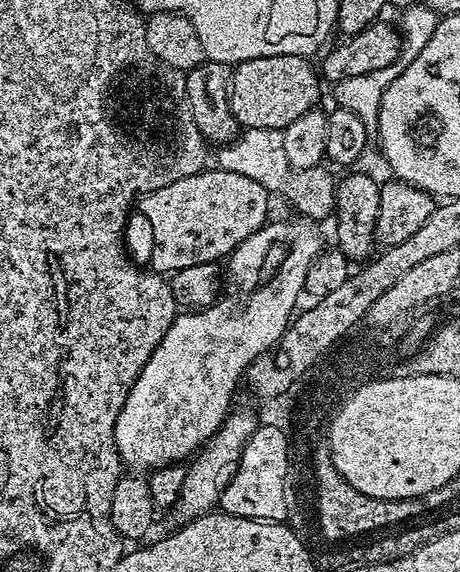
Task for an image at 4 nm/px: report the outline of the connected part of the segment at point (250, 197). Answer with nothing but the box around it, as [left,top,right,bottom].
[140,167,271,275]

